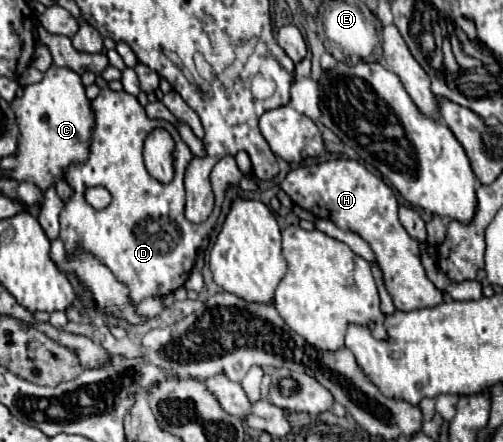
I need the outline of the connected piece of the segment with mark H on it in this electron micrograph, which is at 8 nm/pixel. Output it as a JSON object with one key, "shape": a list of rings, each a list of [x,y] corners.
{"shape":[[[350,158],[326,160],[314,166],[294,168],[286,174],[280,188],[292,198],[292,202],[316,218],[332,220],[338,228],[356,232],[364,238],[380,264],[386,280],[386,288],[394,300],[396,310],[432,308],[444,300],[444,294],[428,280],[420,262],[418,242],[404,230],[398,220],[398,202],[394,192],[382,178],[374,176],[366,166]]]}

